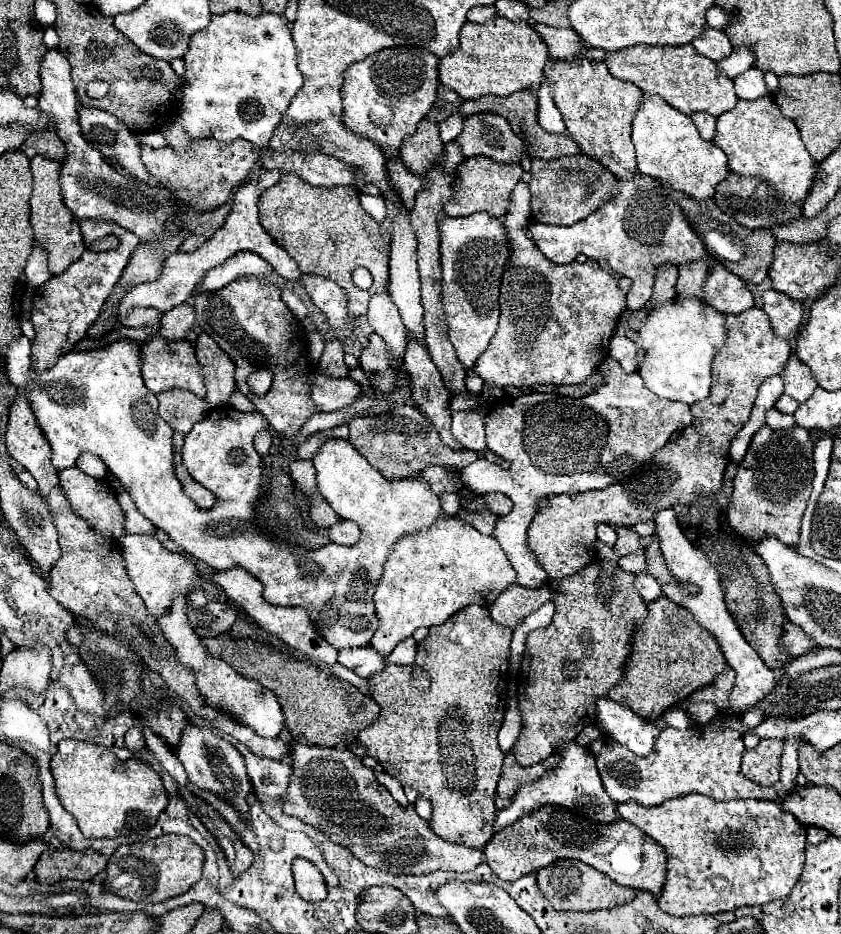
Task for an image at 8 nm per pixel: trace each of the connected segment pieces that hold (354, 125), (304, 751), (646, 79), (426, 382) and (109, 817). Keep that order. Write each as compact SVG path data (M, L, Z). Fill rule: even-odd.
M395 46L379 50L373 56L367 56L363 62L355 62L347 68L343 88L341 88L341 100L343 100L343 124L347 130L351 130L357 136L363 136L377 144L381 150L391 148L399 150L403 140L407 136L413 136L417 130L417 124L427 116L431 110L435 98L437 98L437 86L439 86L439 58L431 54L429 50L413 48L413 46Z
M295 742L291 758L293 776L283 796L285 812L321 828L329 840L349 848L367 866L393 874L427 874L435 870L469 872L481 864L483 852L479 848L451 844L435 836L429 822L419 818L413 804L401 806L395 802L387 788L377 782L375 772L363 766L361 758L351 750Z
M635 44L617 52L605 54L605 64L615 78L633 82L645 94L663 98L669 106L691 116L695 112L707 112L711 116L721 116L723 112L735 108L737 96L733 90L733 80L725 76L717 64L703 58L693 46L647 46Z
M407 338L407 350L405 350L405 358L403 358L403 366L405 370L409 372L411 376L411 392L413 392L413 400L417 402L417 406L421 408L423 414L429 416L429 420L433 422L435 430L439 432L443 444L447 444L449 448L453 450L463 450L463 444L453 436L451 432L451 410L449 410L449 398L451 398L451 392L447 392L445 384L443 384L443 378L437 370L437 366L431 362L429 358L429 352L423 344L419 344L417 340L413 338Z
M61 740L57 744L57 754L51 758L51 772L57 786L57 796L61 804L77 818L81 832L87 838L115 838L119 834L133 834L133 836L145 836L149 828L157 822L159 814L167 808L169 794L165 792L161 776L143 760L129 758L121 760L103 746L97 744L85 744L83 740Z

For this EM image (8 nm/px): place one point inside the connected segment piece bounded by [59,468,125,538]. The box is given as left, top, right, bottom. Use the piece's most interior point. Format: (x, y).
(94, 500)

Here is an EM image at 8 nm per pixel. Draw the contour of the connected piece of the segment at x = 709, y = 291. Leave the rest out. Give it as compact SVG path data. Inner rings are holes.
M717 262L703 282L705 302L719 312L725 314L741 314L753 308L753 294L749 292L747 284L729 272L721 262Z

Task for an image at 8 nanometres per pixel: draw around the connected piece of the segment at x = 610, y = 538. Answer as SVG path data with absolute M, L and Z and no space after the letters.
M599 524L599 526L597 526L597 536L599 536L599 540L601 540L603 544L607 544L607 546L613 546L615 540L617 540L617 534L615 534L615 530L613 530L609 524Z

